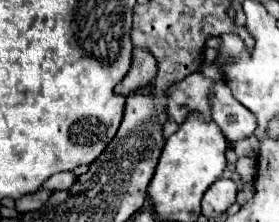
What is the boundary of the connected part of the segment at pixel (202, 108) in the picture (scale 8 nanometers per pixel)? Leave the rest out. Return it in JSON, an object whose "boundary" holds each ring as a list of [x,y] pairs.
{"boundary":[[[190,74],[168,90],[168,116],[182,124],[190,114],[198,112],[204,120],[212,120],[210,92],[214,82],[202,74]]]}

